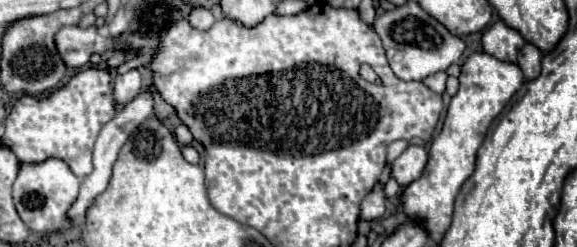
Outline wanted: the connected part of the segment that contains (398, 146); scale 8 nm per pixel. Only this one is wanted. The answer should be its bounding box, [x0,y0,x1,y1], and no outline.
[387,140,409,166]

